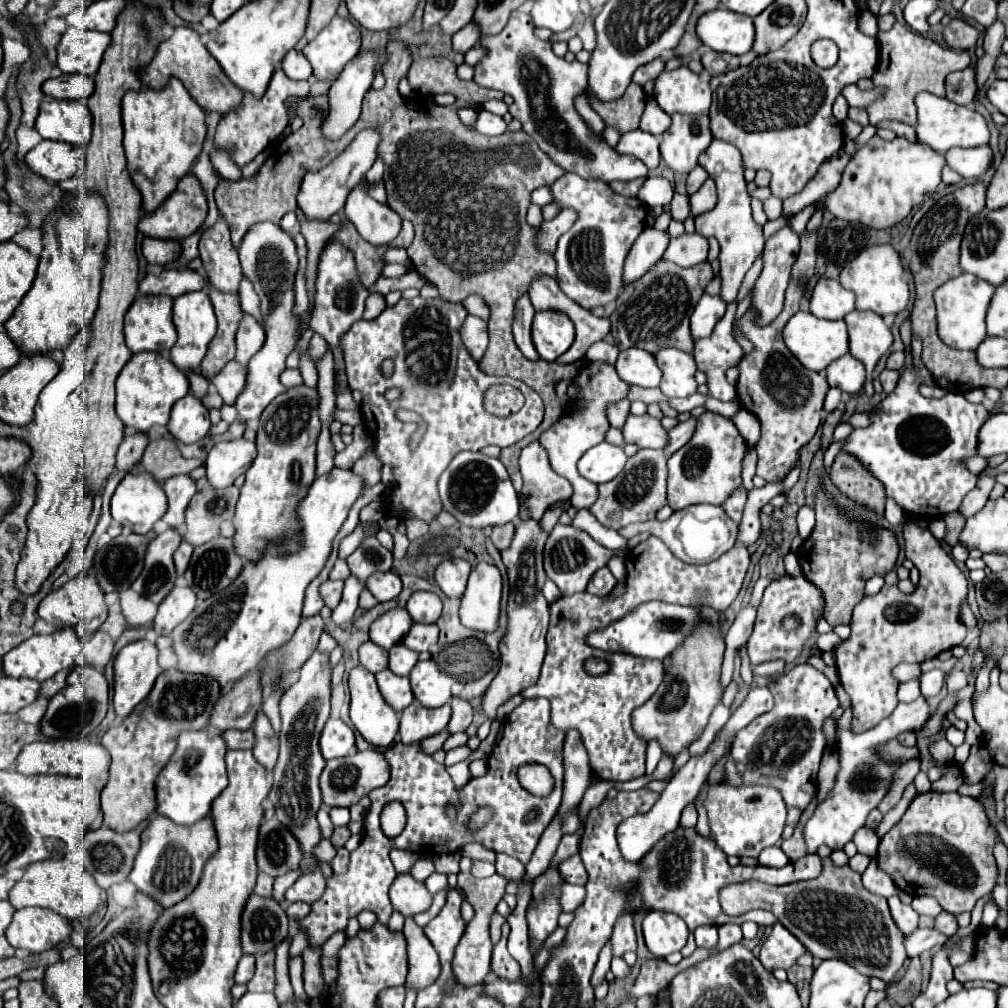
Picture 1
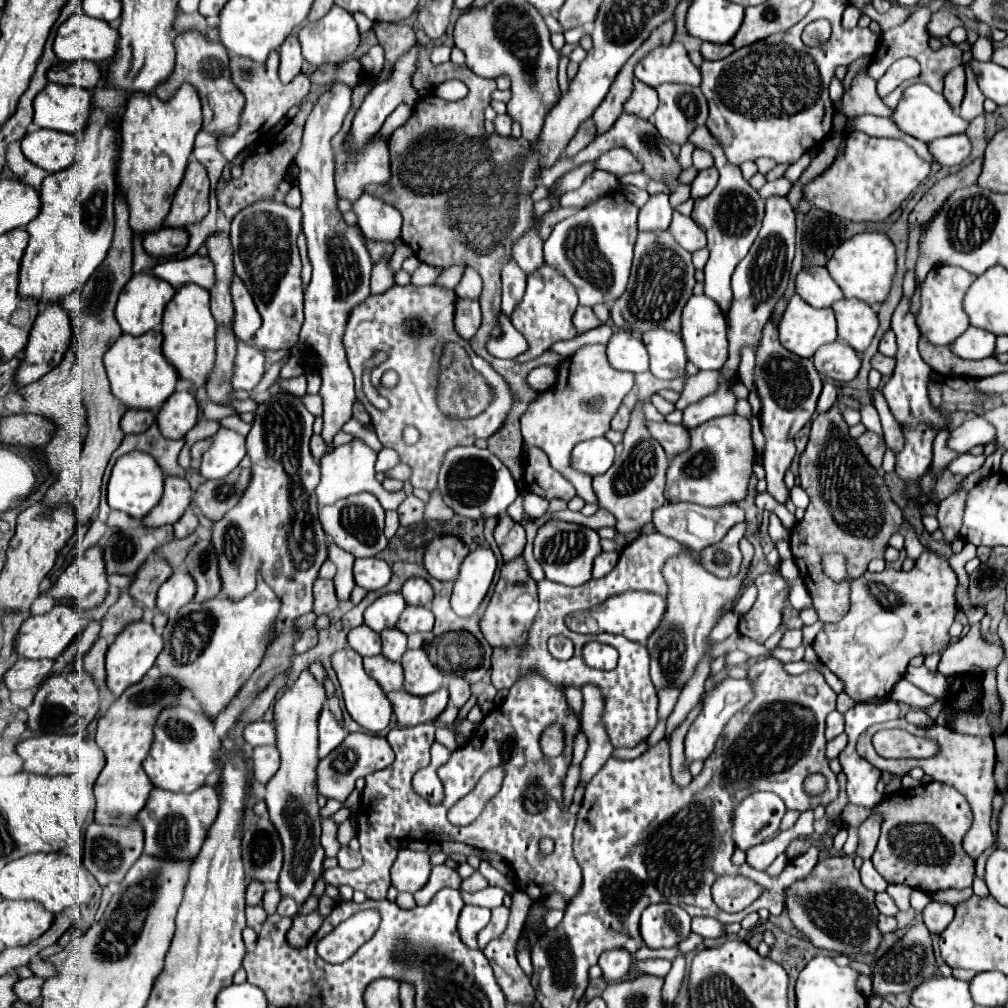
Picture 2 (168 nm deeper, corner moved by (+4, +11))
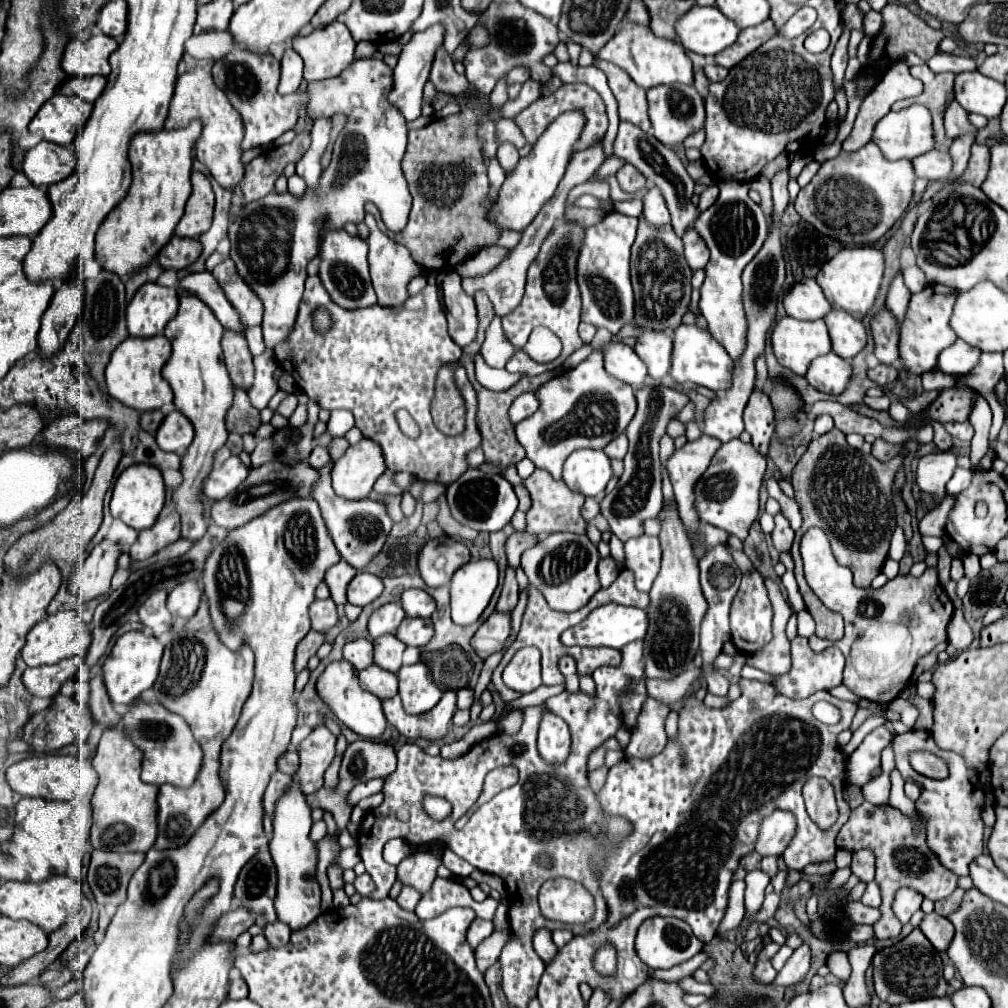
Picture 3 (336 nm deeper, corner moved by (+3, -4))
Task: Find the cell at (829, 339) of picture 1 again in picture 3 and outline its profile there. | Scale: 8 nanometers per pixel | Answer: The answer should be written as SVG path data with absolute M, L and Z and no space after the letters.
M783 317L771 335L777 361L797 375L805 375L811 361L831 351L831 339L825 321L797 321Z

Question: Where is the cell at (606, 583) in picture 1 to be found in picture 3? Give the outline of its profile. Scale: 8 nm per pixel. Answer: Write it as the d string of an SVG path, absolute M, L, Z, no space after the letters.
M611 557L601 559L601 561L599 561L597 571L599 571L599 581L601 581L601 587L609 587L609 585L617 579L617 575L619 575L619 571L617 571L617 567L615 567L615 561L613 561Z

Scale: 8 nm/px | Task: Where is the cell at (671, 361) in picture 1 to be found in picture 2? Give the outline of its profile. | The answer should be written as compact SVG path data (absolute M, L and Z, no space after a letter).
M656 328L642 334L642 342L650 354L650 372L656 378L672 380L684 374L686 354L680 334Z

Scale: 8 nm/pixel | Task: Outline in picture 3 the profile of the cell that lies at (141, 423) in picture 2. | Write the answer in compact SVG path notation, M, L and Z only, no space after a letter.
M147 411L147 413L141 415L141 425L151 435L155 435L155 431L161 425L161 421L163 421L163 413L161 411Z

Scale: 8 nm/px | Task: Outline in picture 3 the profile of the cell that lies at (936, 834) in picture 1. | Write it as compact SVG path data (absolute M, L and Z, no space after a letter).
M861 803L857 809L851 811L849 821L841 827L835 843L841 849L857 851L857 849L871 849L877 857L877 873L875 881L881 889L881 919L873 925L877 939L891 939L897 937L902 930L902 924L897 920L892 911L895 893L901 887L913 887L917 893L931 901L939 901L949 897L957 889L957 875L953 871L947 871L939 863L939 857L935 857L933 851L929 851L927 845L927 819L919 811L915 813L915 819L903 815L899 809L893 809L889 805L871 805Z

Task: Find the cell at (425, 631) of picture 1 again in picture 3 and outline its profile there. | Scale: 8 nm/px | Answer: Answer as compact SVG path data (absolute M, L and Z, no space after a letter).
M405 617L399 625L399 631L395 633L405 645L413 647L425 647L433 639L433 623L431 619L413 619Z

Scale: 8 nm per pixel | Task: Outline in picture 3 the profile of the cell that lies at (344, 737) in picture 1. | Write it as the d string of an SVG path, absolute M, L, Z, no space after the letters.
M319 725L299 745L299 757L301 757L299 781L301 781L303 793L309 795L319 787L323 787L323 775L337 753L335 741L337 741L335 735L325 725Z

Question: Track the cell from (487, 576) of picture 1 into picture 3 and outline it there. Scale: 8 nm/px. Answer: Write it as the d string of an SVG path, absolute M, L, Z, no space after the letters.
M493 559L469 561L451 579L451 617L457 625L473 625L497 589L499 569Z

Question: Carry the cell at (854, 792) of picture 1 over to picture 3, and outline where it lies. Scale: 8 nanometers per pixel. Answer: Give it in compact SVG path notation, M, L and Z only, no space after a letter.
M887 727L873 729L847 759L847 771L845 771L847 783L857 787L867 785L875 777L875 771L881 767L881 751L891 741L893 733Z

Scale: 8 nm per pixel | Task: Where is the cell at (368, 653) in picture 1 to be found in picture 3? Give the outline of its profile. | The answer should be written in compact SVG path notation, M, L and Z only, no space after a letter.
M355 639L343 647L345 659L359 671L373 665L373 643L369 639Z

